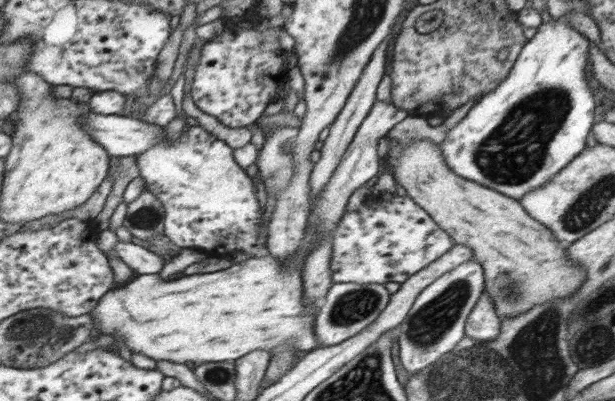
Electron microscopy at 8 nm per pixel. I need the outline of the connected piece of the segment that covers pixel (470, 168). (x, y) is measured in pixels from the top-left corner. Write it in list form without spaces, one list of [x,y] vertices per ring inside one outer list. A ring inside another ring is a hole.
[[[564,16],[545,17],[536,34],[524,43],[507,77],[489,94],[475,101],[461,122],[441,141],[441,153],[449,169],[467,181],[475,181],[515,200],[521,200],[555,177],[586,148],[587,137],[595,123],[595,97],[585,77],[589,46],[587,37]]]

